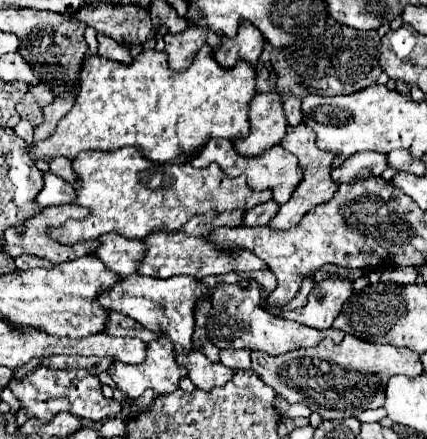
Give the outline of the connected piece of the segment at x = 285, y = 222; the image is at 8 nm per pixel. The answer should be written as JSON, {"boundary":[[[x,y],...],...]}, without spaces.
{"boundary":[[[301,123],[301,125],[297,125],[297,127],[289,127],[289,129],[287,129],[287,137],[279,143],[285,151],[293,153],[293,155],[299,159],[305,177],[303,177],[303,181],[299,183],[299,187],[295,189],[293,199],[287,201],[285,205],[281,205],[277,217],[271,219],[269,225],[275,227],[275,229],[289,229],[289,227],[295,227],[297,221],[299,221],[309,209],[313,209],[315,205],[321,205],[323,201],[331,199],[331,197],[335,195],[337,187],[339,187],[339,183],[331,177],[333,161],[335,161],[335,153],[321,151],[321,149],[315,145],[315,139],[317,139],[317,137],[315,137],[315,131],[313,131],[309,125]]]}

